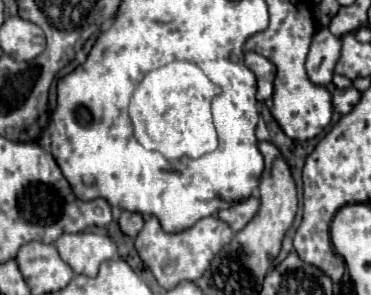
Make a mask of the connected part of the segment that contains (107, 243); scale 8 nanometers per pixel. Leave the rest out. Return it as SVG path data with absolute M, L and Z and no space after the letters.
M86 230L76 234L64 234L56 240L56 248L66 264L74 270L74 274L96 276L98 266L104 260L116 256L116 244L104 232Z

